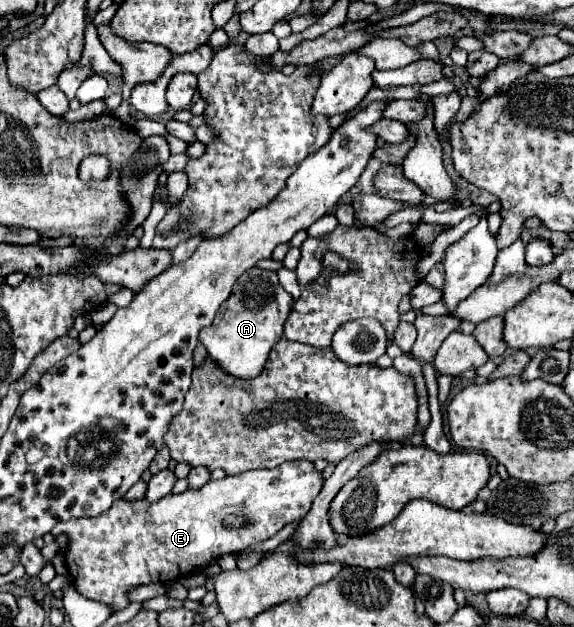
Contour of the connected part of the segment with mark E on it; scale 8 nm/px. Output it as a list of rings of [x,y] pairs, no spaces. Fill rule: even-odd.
[[[291,460],[273,470],[209,480],[197,490],[167,494],[157,502],[119,498],[101,516],[73,518],[65,526],[55,526],[51,534],[65,534],[69,538],[65,562],[77,590],[85,598],[111,604],[113,610],[123,610],[129,604],[127,590],[131,586],[185,576],[199,566],[217,562],[223,554],[243,552],[275,536],[285,524],[301,520],[321,492],[321,486],[321,472],[311,462]],[[227,516],[241,516],[243,526],[229,530],[225,524]]]

